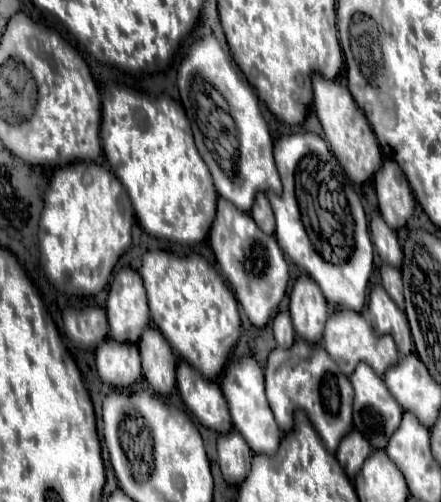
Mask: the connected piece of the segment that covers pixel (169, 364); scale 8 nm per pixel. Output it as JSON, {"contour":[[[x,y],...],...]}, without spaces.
{"contour":[[[153,325],[143,331],[137,347],[145,381],[155,393],[169,397],[169,393],[175,389],[175,355],[171,353],[171,347],[167,341],[163,341],[163,335]]]}

